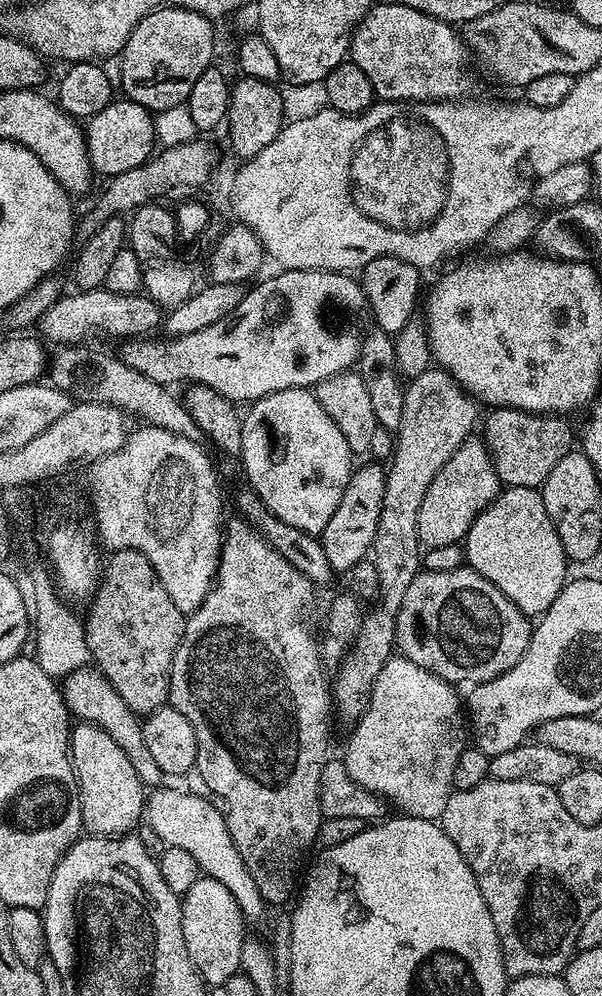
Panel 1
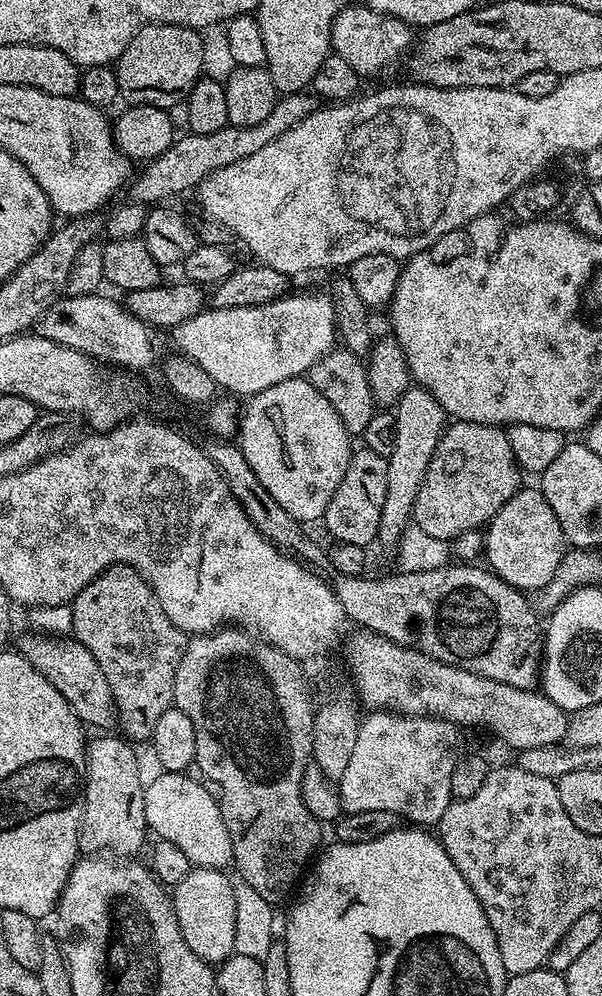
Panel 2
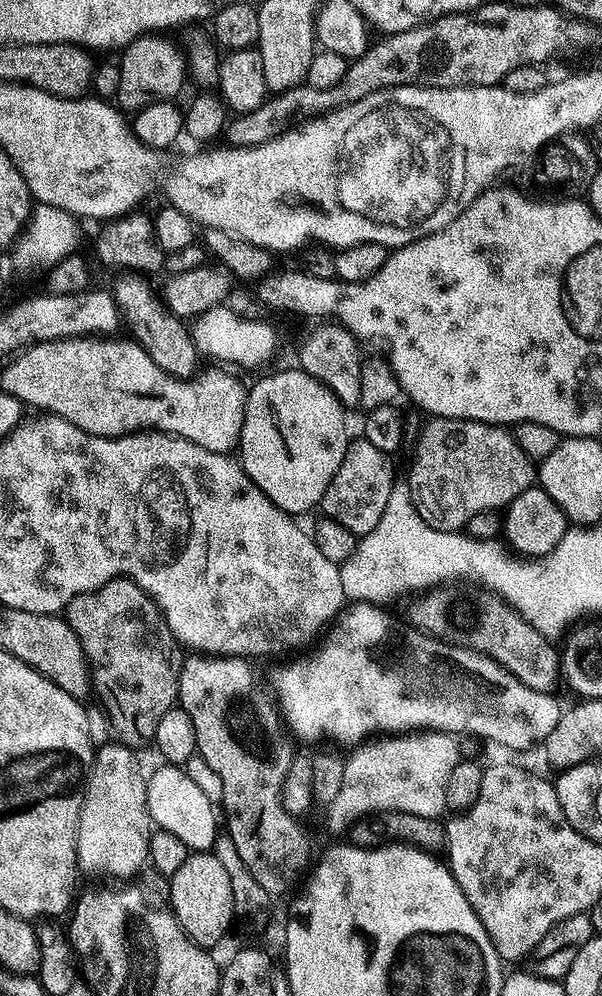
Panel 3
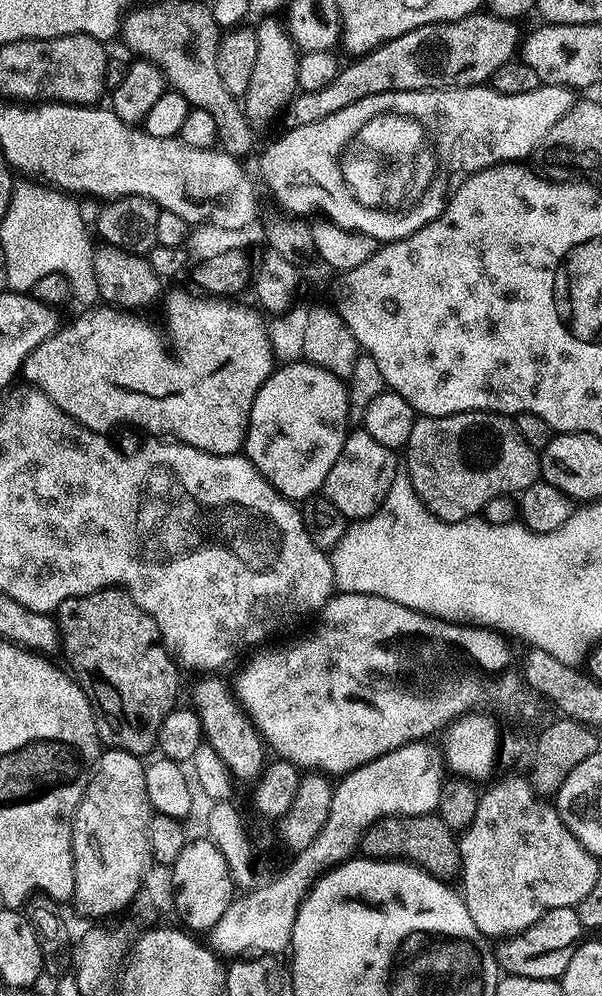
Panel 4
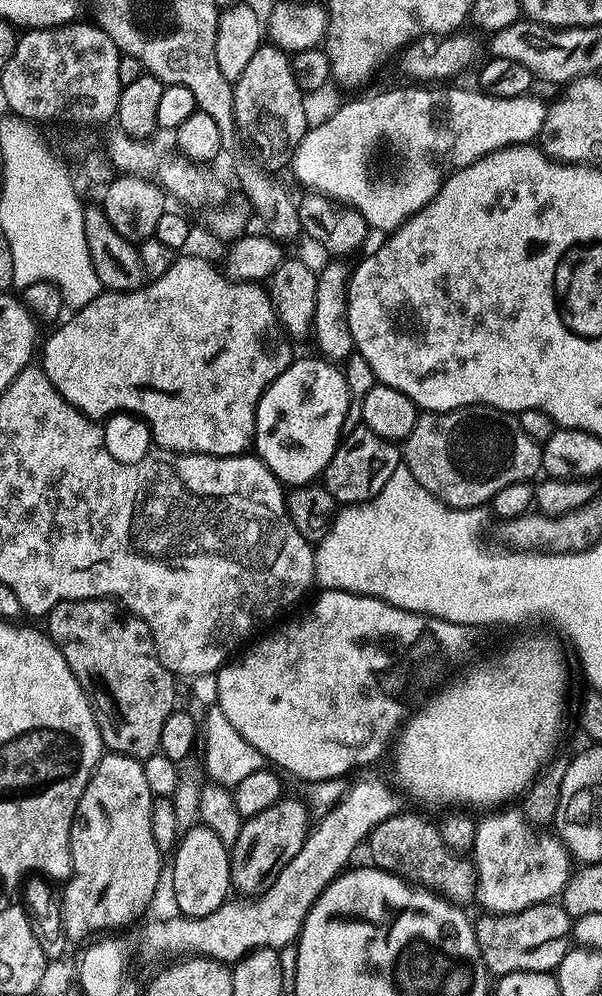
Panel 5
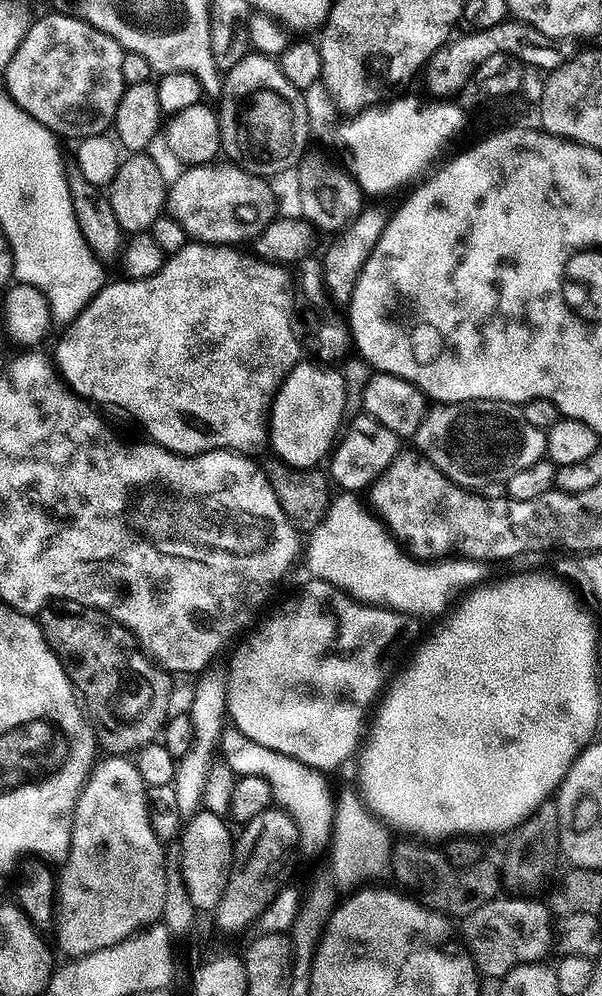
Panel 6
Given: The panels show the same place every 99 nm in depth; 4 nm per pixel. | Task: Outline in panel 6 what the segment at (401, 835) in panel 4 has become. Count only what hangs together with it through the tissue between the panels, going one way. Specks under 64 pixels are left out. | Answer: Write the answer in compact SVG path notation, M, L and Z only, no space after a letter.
M404 842L408 844L397 843L391 854L391 875L396 875L396 880L401 884L405 893L411 894L415 899L419 900L425 908L431 912L437 912L445 918L463 918L471 914L474 910L478 910L478 906L486 906L486 902L497 899L502 892L502 872L499 867L496 868L487 862L476 864L470 870L454 870L449 868L448 860L445 858L443 851L434 849L432 846L420 846L424 848L415 848L415 843Z

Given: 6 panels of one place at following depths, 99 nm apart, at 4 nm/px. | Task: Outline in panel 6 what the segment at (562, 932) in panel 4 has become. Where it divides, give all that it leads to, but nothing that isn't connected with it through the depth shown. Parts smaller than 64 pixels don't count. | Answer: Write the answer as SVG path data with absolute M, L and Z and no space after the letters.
M497 898L486 902L486 906L478 906L470 915L463 917L460 932L464 935L467 955L476 965L479 975L484 978L502 978L514 966L519 964L534 964L545 959L544 954L554 940L554 924L550 919L547 903L536 901L536 898Z

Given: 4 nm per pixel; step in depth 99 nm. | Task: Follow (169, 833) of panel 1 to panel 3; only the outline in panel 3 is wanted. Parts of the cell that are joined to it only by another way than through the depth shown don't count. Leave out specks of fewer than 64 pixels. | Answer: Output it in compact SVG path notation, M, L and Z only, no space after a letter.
M167 762L159 766L161 768L154 769L147 777L146 806L153 825L182 838L182 842L186 842L192 852L209 851L215 845L218 835L217 809L210 802L210 798L202 794L202 790L191 780L190 774L183 767Z

